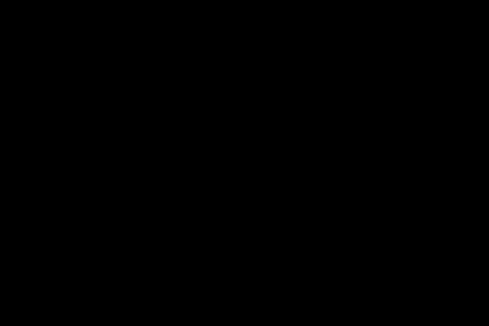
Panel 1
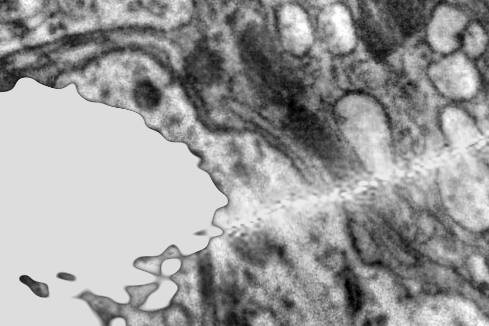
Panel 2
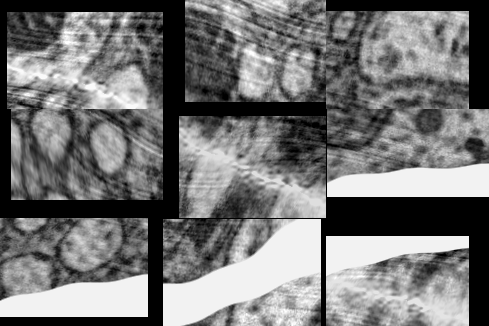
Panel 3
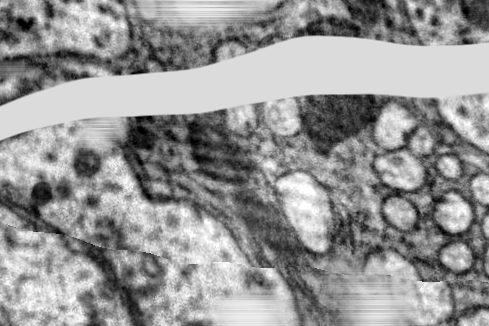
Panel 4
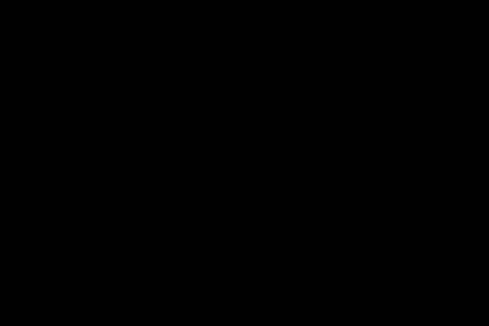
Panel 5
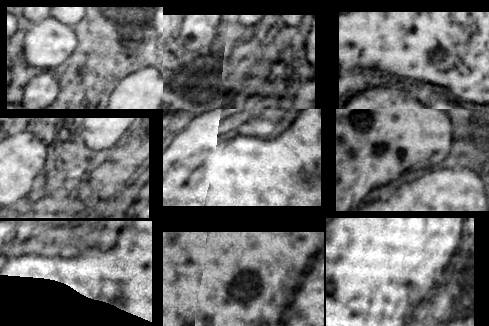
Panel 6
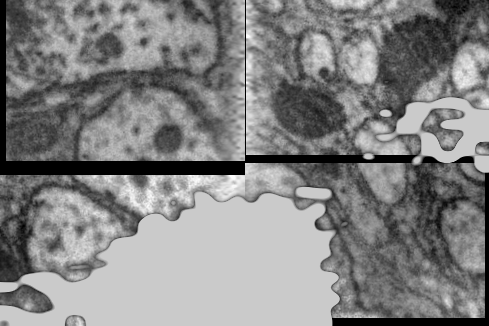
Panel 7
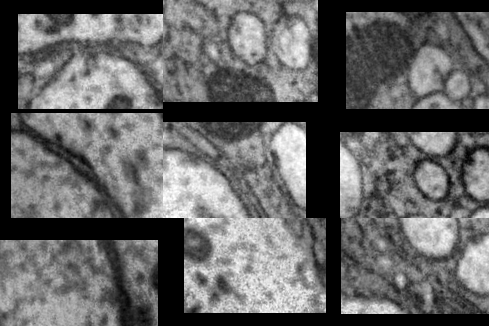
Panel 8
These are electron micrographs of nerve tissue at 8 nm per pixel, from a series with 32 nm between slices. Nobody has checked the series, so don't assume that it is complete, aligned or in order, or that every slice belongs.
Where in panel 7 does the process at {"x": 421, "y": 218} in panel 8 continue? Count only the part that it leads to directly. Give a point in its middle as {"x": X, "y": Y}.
{"x": 473, "y": 245}

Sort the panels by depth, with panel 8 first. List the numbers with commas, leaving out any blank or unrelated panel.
8, 7, 6, 4, 3, 2

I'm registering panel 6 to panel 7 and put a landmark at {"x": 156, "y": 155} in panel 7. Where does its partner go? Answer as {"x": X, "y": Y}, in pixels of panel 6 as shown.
{"x": 370, "y": 137}

